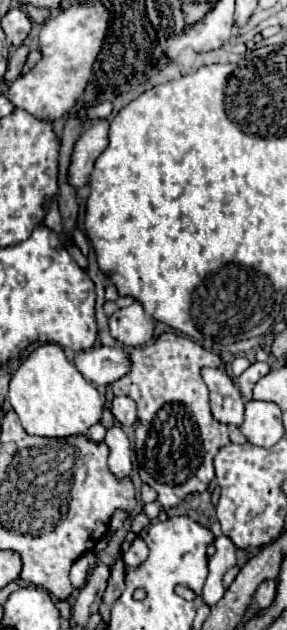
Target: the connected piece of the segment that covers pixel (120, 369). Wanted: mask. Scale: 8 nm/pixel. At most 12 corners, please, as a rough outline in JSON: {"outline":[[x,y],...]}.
{"outline":[[92,347],[74,355],[76,369],[94,385],[126,375],[124,349]]}

